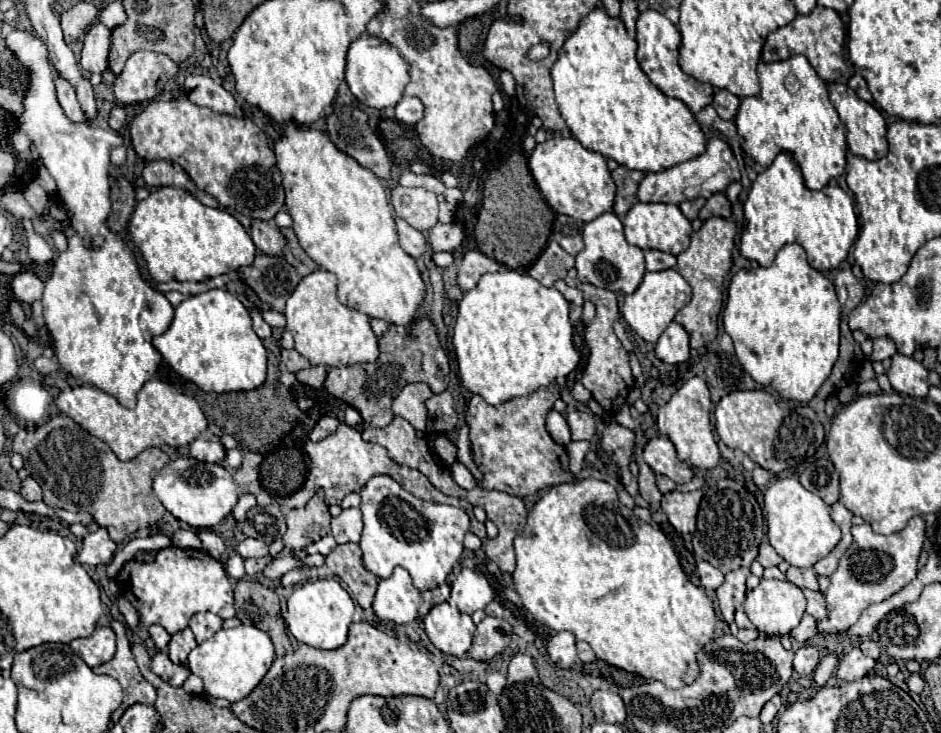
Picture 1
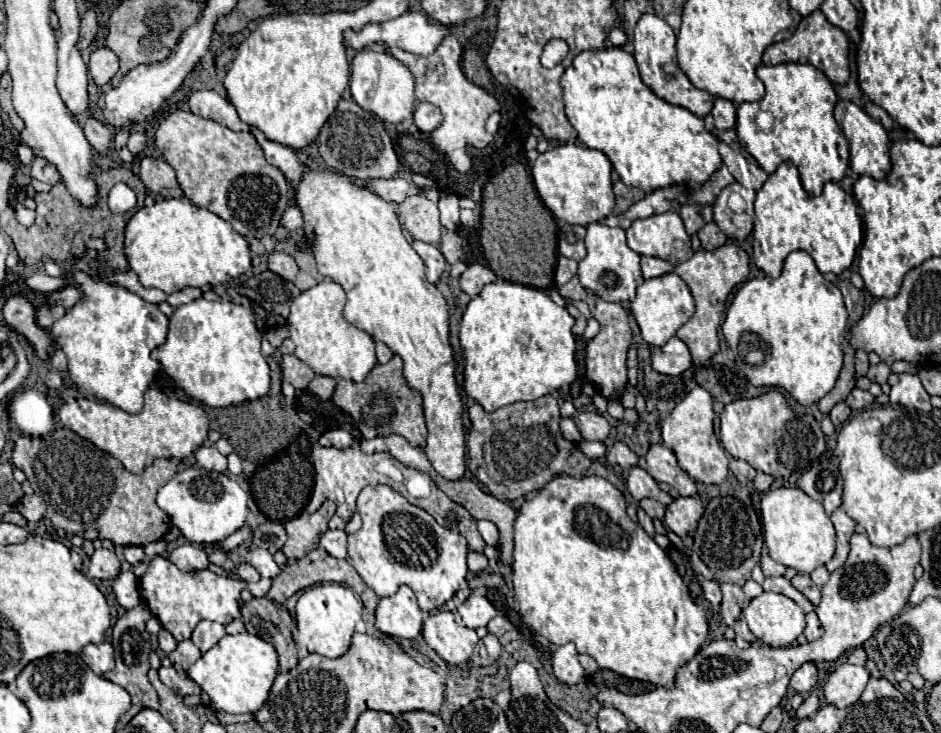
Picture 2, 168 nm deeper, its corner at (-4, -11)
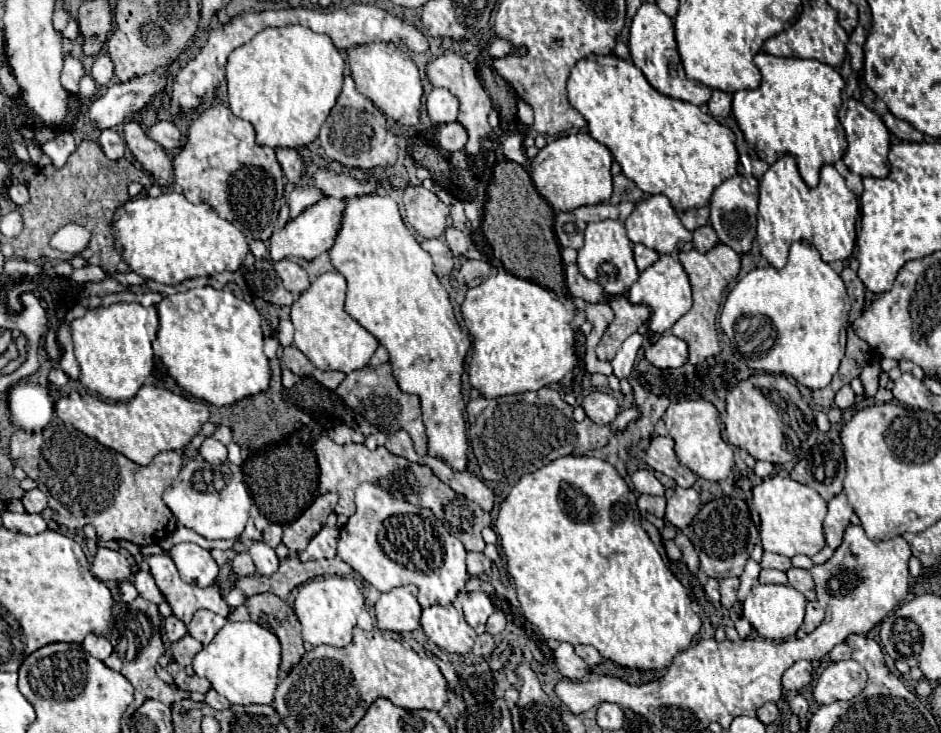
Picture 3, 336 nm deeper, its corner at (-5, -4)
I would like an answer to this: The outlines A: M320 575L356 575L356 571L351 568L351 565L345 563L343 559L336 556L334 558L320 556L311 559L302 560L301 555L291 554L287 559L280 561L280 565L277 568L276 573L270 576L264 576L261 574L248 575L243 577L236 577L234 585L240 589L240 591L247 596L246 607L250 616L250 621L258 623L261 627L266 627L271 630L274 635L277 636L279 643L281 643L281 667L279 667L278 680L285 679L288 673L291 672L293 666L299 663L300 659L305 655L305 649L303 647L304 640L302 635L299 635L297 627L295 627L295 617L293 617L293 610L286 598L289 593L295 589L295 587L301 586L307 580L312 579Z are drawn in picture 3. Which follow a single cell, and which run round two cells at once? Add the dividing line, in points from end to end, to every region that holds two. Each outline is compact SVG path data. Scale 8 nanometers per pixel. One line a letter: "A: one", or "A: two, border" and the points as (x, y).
A: two, border (247, 598), (259, 592), (273, 592), (285, 600)

